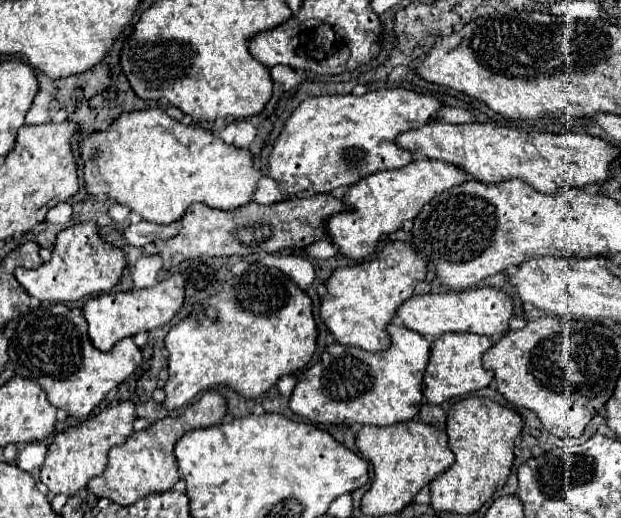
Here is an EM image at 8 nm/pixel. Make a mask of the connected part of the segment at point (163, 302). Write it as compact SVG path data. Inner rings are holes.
M174 273L148 289L130 289L118 293L112 291L88 299L82 313L88 321L88 333L94 347L100 351L110 351L124 337L134 337L138 331L150 331L170 323L172 317L182 309L184 287L186 279L180 273Z

